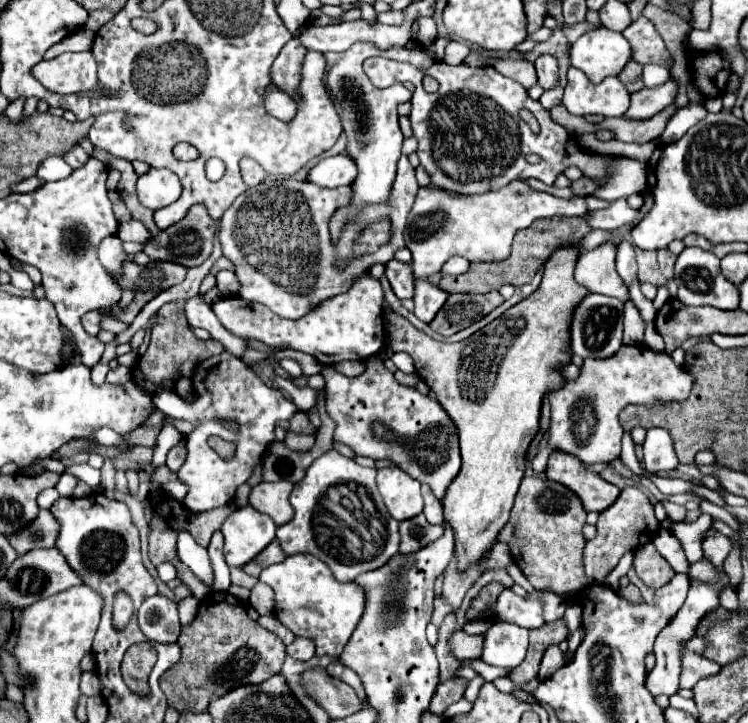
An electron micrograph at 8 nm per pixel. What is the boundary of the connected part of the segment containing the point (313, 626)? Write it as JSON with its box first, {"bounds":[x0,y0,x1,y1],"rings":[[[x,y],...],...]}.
{"bounds":[260,553,366,657],"rings":[[[306,553],[288,555],[282,563],[266,567],[260,573],[260,581],[270,585],[276,593],[274,613],[280,623],[286,625],[294,635],[312,639],[316,643],[318,657],[338,657],[342,653],[366,607],[366,593],[358,583],[338,583],[326,563]]]}

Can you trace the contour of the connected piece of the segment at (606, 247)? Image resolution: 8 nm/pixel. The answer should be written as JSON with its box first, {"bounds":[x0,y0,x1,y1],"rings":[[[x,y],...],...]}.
{"bounds":[574,243,630,301],"rings":[[[602,243],[600,247],[580,255],[574,269],[574,279],[592,293],[602,293],[626,301],[630,299],[630,295],[616,271],[614,261],[616,261],[616,245]]]}

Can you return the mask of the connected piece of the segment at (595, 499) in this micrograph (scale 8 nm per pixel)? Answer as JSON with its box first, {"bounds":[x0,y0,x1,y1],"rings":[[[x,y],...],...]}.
{"bounds":[546,451,620,513],"rings":[[[562,451],[550,453],[546,477],[570,487],[582,499],[582,505],[588,513],[604,511],[620,495],[620,489],[616,485],[602,479],[598,473],[588,471],[580,459],[574,459]]]}

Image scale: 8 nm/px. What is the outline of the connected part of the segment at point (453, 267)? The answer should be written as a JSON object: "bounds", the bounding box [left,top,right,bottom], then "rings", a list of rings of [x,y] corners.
{"bounds":[442,257,468,275],"rings":[[[450,257],[444,267],[442,267],[442,275],[460,275],[460,273],[466,273],[468,271],[468,261],[462,259],[462,257]]]}

